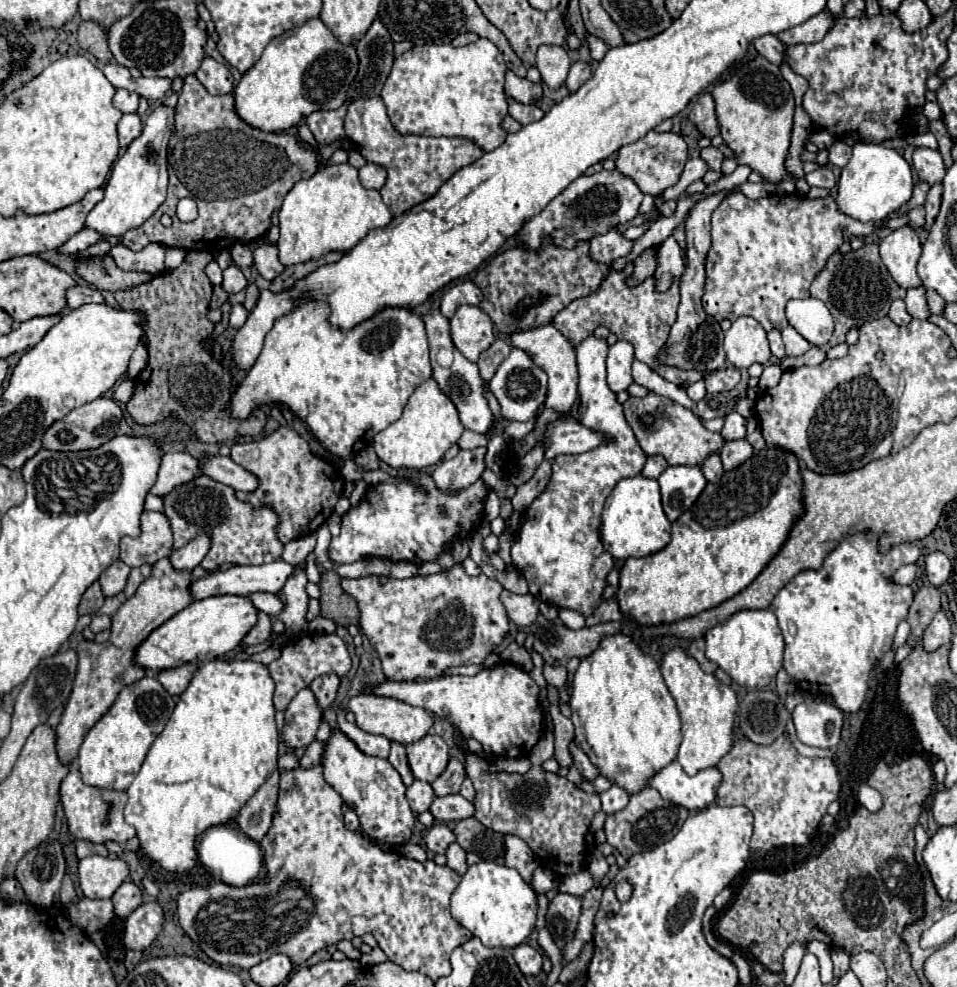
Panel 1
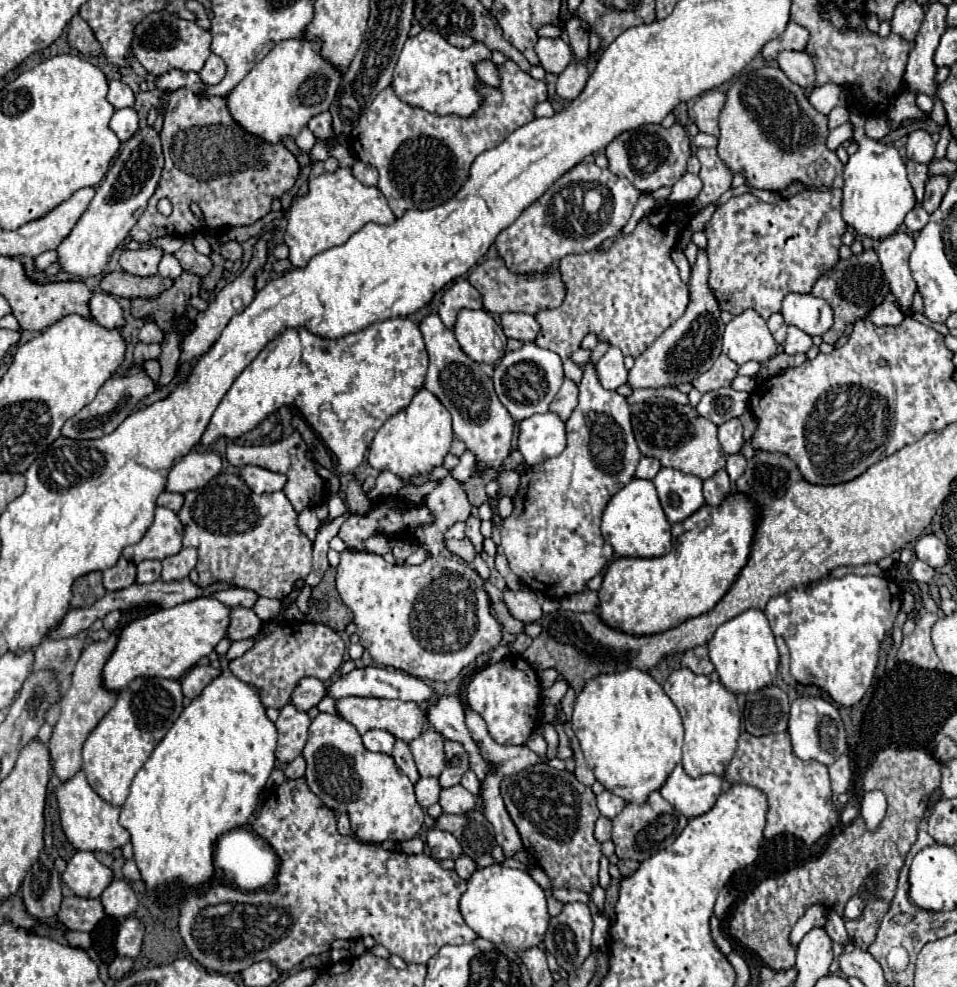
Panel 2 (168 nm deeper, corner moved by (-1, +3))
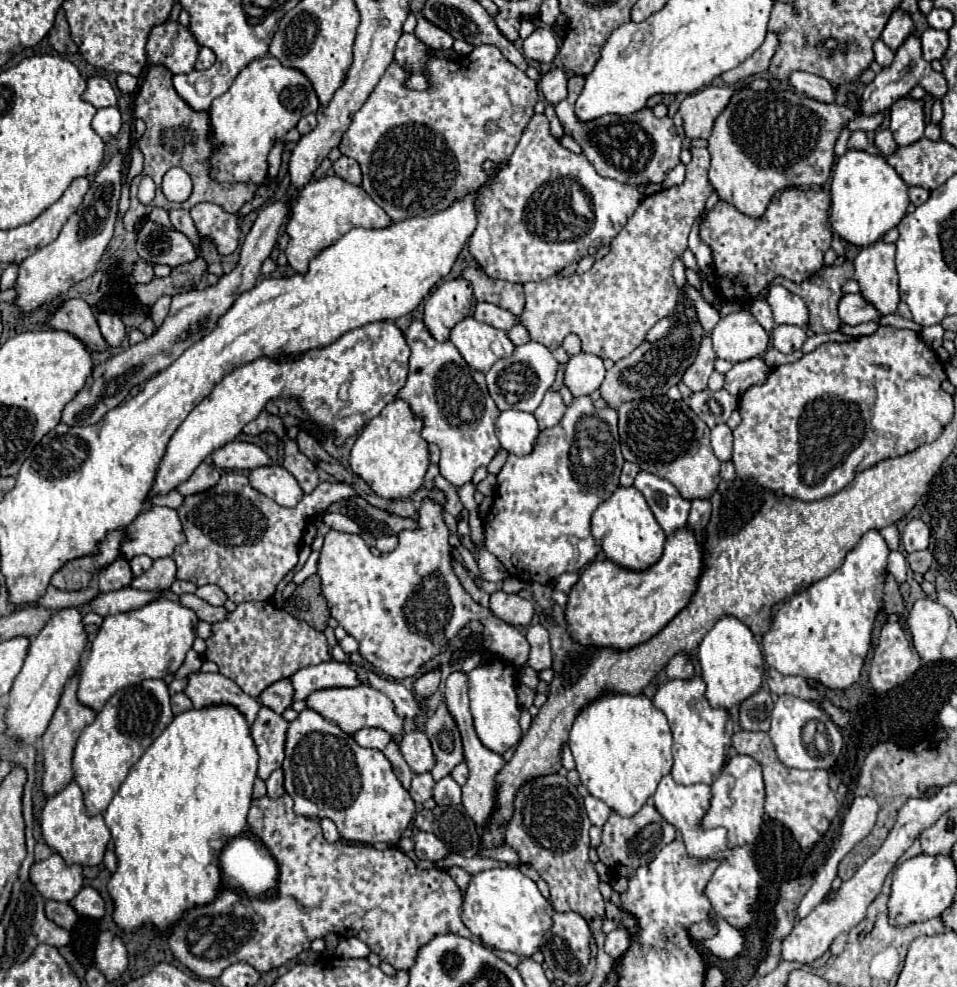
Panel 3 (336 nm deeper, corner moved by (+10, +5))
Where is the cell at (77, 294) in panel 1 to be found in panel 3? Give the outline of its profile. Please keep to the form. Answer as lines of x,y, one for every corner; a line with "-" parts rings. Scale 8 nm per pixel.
101,312
101,314
97,314
97,324
109,346
121,346
123,338
125,338
125,326
123,326
121,318
117,318
115,314

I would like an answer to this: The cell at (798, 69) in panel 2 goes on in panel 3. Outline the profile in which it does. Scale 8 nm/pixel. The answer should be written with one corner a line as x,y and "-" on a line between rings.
795,70
793,74
789,74
789,84
793,84
799,92
803,92
809,98
815,98
819,102
833,102
833,98
835,98
833,86
825,78
809,74
809,72

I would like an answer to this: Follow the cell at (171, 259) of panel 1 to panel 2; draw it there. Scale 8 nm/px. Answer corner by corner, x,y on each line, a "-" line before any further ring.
164,254
162,260
160,260
160,270
158,272
160,272
160,276
176,280
182,274
182,266
180,266
180,262
172,254

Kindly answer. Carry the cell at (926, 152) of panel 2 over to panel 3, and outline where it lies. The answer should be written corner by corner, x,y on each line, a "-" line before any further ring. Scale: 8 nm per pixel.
899,98
891,106
891,132
899,146
909,146
923,138
925,120
923,120
923,102

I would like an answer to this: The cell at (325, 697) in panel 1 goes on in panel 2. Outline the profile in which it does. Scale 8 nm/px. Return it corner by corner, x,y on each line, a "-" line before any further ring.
304,678
298,682
298,686
294,688
290,702
300,710
300,712
308,712
312,706
316,706
322,698
324,698
324,682
316,680
316,678

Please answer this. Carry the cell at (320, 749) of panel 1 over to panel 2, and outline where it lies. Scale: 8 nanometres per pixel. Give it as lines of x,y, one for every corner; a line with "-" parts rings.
298,756
294,758
286,768
284,768
284,774
288,780
296,780
296,778
302,778
304,776
304,758

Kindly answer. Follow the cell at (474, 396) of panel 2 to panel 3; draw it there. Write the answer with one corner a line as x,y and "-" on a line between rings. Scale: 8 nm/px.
423,320
411,322
405,340
411,348
409,376
397,396
407,400
413,412
423,418
423,438
441,448
441,476
455,488
461,488
471,480
477,468
487,466
499,452
501,446
495,434
495,422
501,412
487,392
483,372
469,368
449,340
437,342

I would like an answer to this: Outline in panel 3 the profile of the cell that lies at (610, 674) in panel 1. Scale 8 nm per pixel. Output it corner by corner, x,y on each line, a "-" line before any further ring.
605,692
579,710
569,732
569,748
583,786
621,816
633,816
641,810
659,780
671,772
671,744
665,714
645,694

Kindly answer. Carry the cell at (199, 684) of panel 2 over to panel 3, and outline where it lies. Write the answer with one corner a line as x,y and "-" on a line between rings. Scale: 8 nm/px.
191,672
187,676
185,696
193,702
193,708
213,706
213,704
233,704
237,706
249,724
255,722
257,712
261,704
247,696
233,680
225,678
223,674
211,674
211,672

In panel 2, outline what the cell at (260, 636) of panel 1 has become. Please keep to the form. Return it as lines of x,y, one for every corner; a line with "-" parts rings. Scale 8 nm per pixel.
230,608
230,626
228,626
228,638
230,640
244,640
252,638
260,632
262,620
254,614
250,608

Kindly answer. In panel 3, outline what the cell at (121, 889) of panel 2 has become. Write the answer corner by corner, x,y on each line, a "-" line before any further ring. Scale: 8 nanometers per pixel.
85,886
71,900
71,904
77,910
77,914
81,914
81,916
89,916
89,918
103,918
105,916
105,900
101,898
101,894
93,886

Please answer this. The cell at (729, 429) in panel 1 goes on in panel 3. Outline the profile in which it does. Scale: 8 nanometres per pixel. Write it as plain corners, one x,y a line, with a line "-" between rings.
717,424
711,430
711,446
715,456
725,462
731,460
731,452
733,452
733,436
731,436
731,428
727,424

